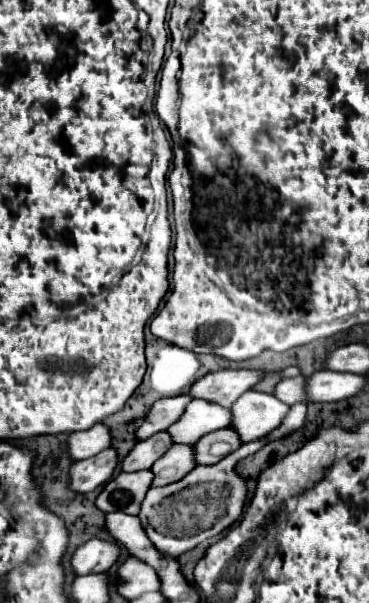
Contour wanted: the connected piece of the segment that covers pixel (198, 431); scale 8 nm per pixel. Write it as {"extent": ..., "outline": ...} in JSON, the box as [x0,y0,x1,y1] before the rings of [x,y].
{"extent":[167,399,233,443],"outline":[[[193,399],[181,419],[173,423],[167,431],[171,433],[175,443],[197,443],[203,435],[229,427],[233,421],[233,413],[219,403],[209,403],[207,399]]]}

